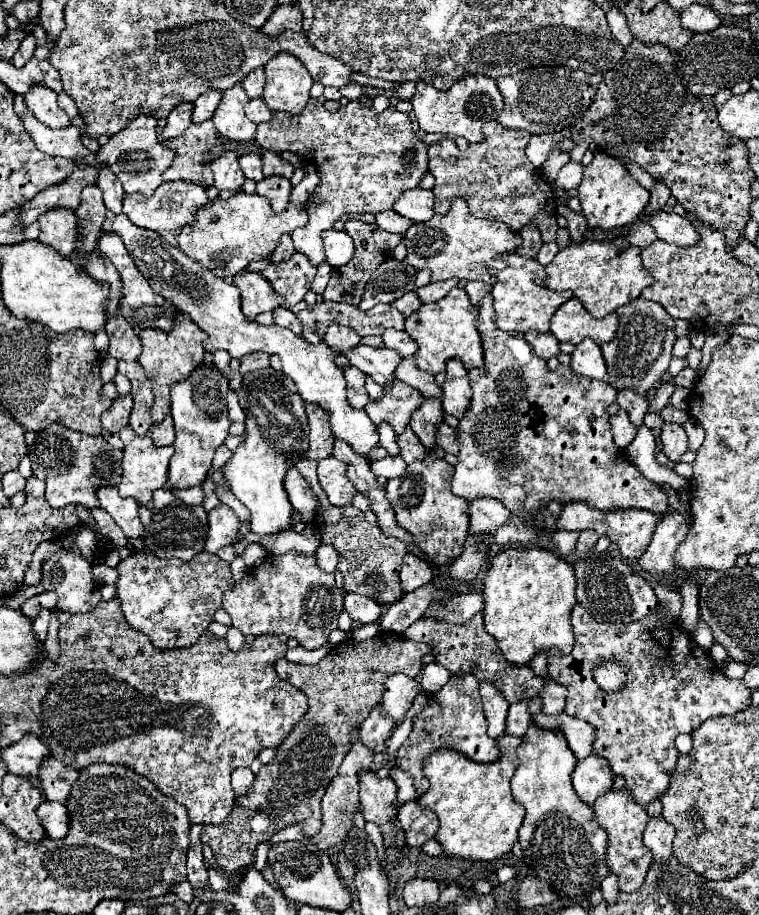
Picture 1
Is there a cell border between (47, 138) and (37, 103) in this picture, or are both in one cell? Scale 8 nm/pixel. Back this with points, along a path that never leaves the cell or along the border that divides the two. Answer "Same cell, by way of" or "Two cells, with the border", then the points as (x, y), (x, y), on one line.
Two cells, with the border (23, 96), (29, 113), (32, 113), (33, 117), (36, 117), (37, 121), (41, 122), (41, 125), (46, 125), (48, 128), (53, 129), (65, 128)

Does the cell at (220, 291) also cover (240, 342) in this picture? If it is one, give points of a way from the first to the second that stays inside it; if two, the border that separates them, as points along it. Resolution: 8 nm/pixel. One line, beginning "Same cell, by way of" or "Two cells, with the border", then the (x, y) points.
Same cell, by way of (226, 317)

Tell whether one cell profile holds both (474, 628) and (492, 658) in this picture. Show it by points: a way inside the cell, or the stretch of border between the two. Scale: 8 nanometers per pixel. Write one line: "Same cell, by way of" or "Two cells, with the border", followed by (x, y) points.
Same cell, by way of (485, 639)

